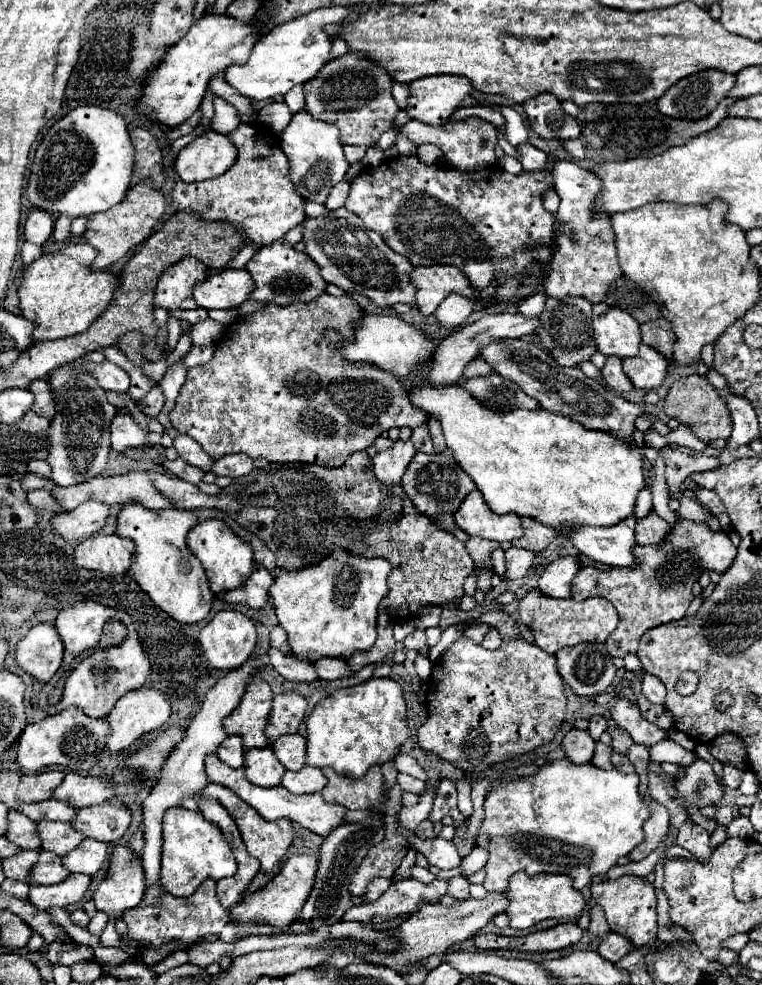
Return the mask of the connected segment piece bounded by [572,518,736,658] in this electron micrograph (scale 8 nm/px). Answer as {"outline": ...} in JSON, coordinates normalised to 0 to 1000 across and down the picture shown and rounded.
{"outline":[[[892,526],[882,532],[882,538],[885,542],[879,542],[869,554],[837,554],[837,558],[832,558],[832,562],[837,562],[837,575],[801,579],[764,577],[753,585],[751,607],[756,611],[787,605],[811,619],[811,638],[795,650],[798,662],[808,668],[835,664],[837,652],[848,640],[898,627],[908,611],[911,589],[916,589],[924,579],[953,581],[966,566],[966,554],[958,546],[950,540],[932,538],[924,530]]]}

